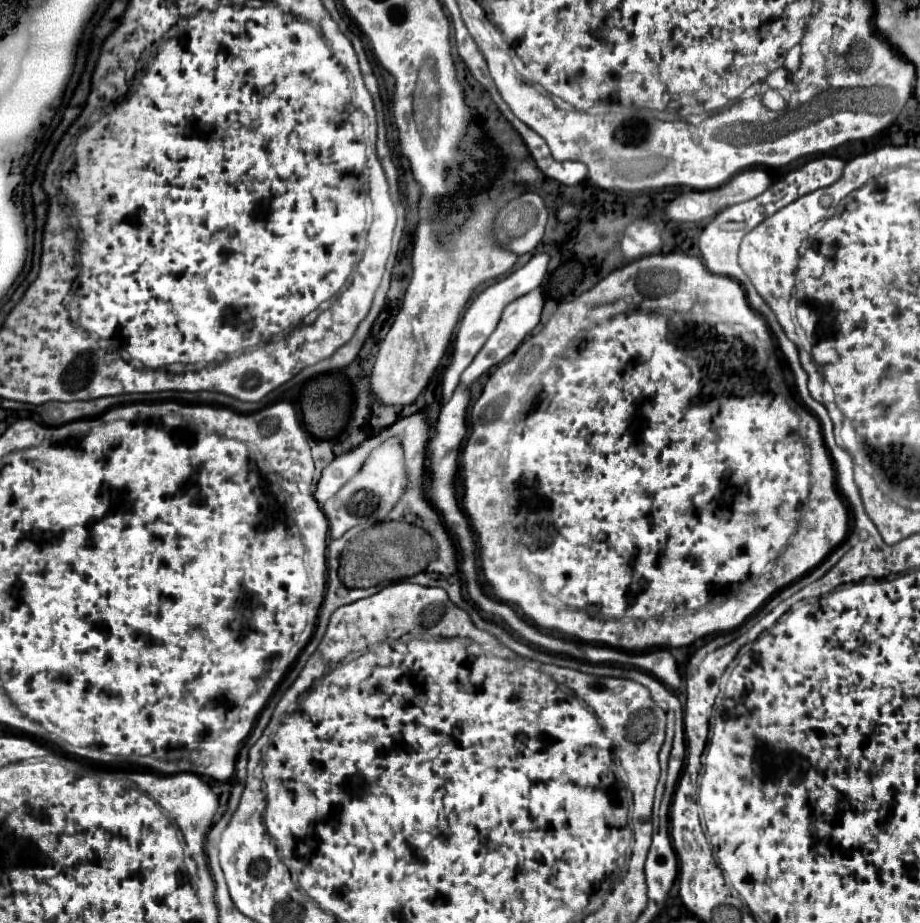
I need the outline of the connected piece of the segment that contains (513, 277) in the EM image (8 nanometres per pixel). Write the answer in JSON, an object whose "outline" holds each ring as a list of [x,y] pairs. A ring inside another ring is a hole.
{"outline":[[[536,254],[536,256],[532,256],[532,260],[530,260],[526,266],[522,266],[520,270],[512,272],[510,276],[498,280],[496,284],[492,284],[490,288],[486,288],[484,292],[480,292],[480,294],[472,300],[472,304],[468,306],[468,310],[464,312],[464,316],[462,316],[462,320],[460,320],[460,324],[458,324],[452,362],[450,362],[450,366],[446,368],[444,378],[442,378],[442,404],[452,398],[454,390],[456,390],[456,386],[458,386],[458,382],[460,382],[460,374],[462,374],[462,372],[466,370],[466,366],[474,360],[474,356],[478,354],[478,350],[484,346],[484,342],[488,340],[488,336],[490,336],[490,334],[494,332],[494,328],[498,326],[500,316],[502,316],[502,310],[504,310],[510,302],[514,302],[516,298],[520,298],[520,296],[528,294],[530,290],[542,286],[544,278],[548,276],[548,260],[550,260],[548,254]]]}

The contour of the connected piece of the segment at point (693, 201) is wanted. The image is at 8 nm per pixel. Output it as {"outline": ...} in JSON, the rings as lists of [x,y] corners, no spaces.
{"outline":[[[744,170],[736,174],[736,178],[730,178],[724,186],[718,186],[716,190],[688,190],[678,194],[668,206],[666,206],[666,220],[670,222],[700,222],[704,218],[716,216],[720,210],[752,200],[758,194],[762,194],[770,186],[770,178],[764,170]]]}

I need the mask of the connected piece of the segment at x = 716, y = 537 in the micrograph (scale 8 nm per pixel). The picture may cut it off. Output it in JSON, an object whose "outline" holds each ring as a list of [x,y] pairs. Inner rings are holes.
{"outline":[[[684,252],[656,254],[656,256],[646,256],[646,258],[634,260],[634,262],[626,264],[626,266],[622,266],[622,268],[610,272],[610,274],[608,274],[606,278],[602,278],[594,288],[586,290],[586,292],[580,294],[576,300],[566,302],[566,304],[560,304],[558,310],[550,316],[550,320],[542,326],[542,330],[540,330],[538,334],[534,334],[534,336],[528,336],[528,338],[522,342],[522,346],[512,354],[512,358],[496,368],[496,372],[488,378],[488,382],[486,382],[486,386],[484,386],[480,398],[474,402],[472,412],[470,412],[472,432],[470,432],[470,438],[468,438],[466,446],[464,446],[462,460],[460,460],[460,478],[462,478],[462,484],[464,484],[462,506],[464,506],[464,512],[466,512],[468,520],[470,520],[470,524],[472,524],[474,534],[478,536],[484,582],[486,582],[486,586],[490,588],[490,594],[492,594],[496,600],[500,600],[500,602],[516,604],[516,606],[524,612],[524,616],[530,618],[530,622],[532,622],[534,626],[538,626],[538,628],[556,630],[560,636],[572,636],[572,640],[578,640],[578,642],[602,644],[602,646],[610,646],[610,648],[626,650],[626,652],[644,652],[644,650],[652,650],[652,648],[682,648],[682,646],[690,646],[690,644],[694,644],[696,640],[700,640],[700,638],[704,638],[704,636],[710,636],[710,634],[726,634],[726,632],[738,628],[748,616],[752,616],[774,592],[778,592],[780,588],[792,584],[794,580],[798,580],[800,576],[804,576],[806,572],[810,572],[810,570],[814,570],[818,564],[822,564],[822,560],[844,540],[844,536],[846,536],[846,532],[848,532],[848,510],[846,510],[846,506],[844,506],[842,498],[840,498],[840,492],[838,492],[838,488],[836,488],[834,464],[832,464],[832,458],[828,456],[828,450],[826,450],[826,446],[824,446],[818,420],[803,407],[800,407],[794,400],[788,399],[789,401],[786,402],[786,398],[784,398],[782,392],[780,392],[780,376],[778,376],[780,372],[778,372],[778,364],[774,362],[774,351],[773,337],[766,324],[766,320],[764,320],[758,312],[754,312],[754,310],[750,308],[746,294],[744,294],[744,288],[742,288],[736,280],[732,280],[732,278],[728,278],[728,276],[712,274],[712,272],[702,264],[702,260],[700,260],[698,256],[690,256],[690,254],[684,254]],[[506,502],[516,502],[514,514],[516,514],[518,518],[514,518],[514,520],[516,520],[516,530],[518,530],[518,534],[522,534],[522,536],[516,540],[518,544],[514,544],[514,540],[510,540],[514,538],[512,538],[512,522],[508,522]],[[514,546],[518,546],[520,554],[514,552]],[[772,562],[776,562],[776,564],[774,564],[774,570],[770,572],[770,576],[764,576],[764,568],[766,568],[768,564],[772,564]],[[752,574],[754,574],[754,578],[760,578],[760,580],[756,582],[756,586],[748,586],[748,588],[744,588],[742,592],[738,592],[738,584],[744,582],[744,580],[748,580],[748,576],[752,576]],[[600,618],[650,618],[650,620],[620,620],[620,622],[618,622],[618,620],[606,620],[606,622],[604,622],[604,620],[600,620]]]}

